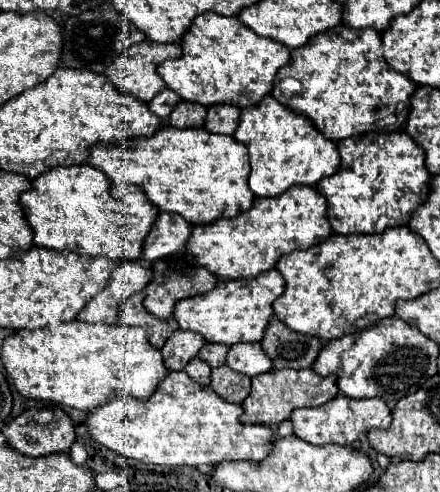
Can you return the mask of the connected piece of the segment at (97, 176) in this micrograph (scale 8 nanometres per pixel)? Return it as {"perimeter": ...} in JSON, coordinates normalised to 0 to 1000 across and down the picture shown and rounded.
{"perimeter":[[[202,333],[184,337],[130,337],[116,350],[102,350],[75,366],[75,386],[48,398],[48,419],[57,423],[61,451],[75,463],[75,492],[80,500],[102,500],[116,508],[161,508],[198,520],[239,520],[248,528],[298,528],[311,533],[320,524],[325,488],[339,476],[348,451],[357,447],[361,427],[334,407],[334,398],[311,390],[311,378],[293,378],[307,394],[289,394],[284,407],[257,402],[252,394],[252,366],[230,354],[220,341]]]}

